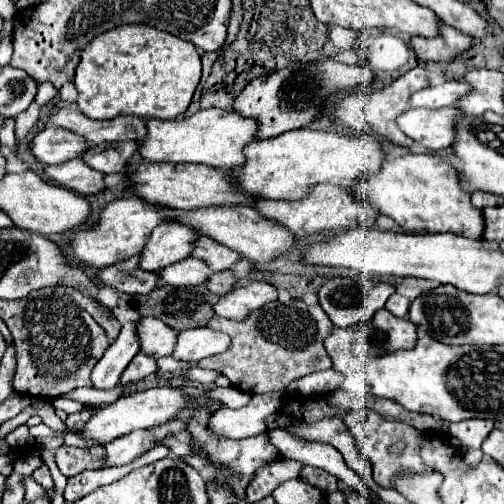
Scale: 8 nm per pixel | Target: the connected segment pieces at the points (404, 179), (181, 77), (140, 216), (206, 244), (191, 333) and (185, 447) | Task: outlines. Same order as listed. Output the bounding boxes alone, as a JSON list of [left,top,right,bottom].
[[350,155,484,239],[74,25,202,119],[72,197,172,269],[192,237,242,273],[172,327,230,363],[160,435,192,457]]

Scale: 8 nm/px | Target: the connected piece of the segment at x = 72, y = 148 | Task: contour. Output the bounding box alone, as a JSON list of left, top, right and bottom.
[30,125,90,165]

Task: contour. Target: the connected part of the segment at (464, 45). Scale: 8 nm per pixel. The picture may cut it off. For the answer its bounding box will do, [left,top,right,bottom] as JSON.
[414,23,472,61]

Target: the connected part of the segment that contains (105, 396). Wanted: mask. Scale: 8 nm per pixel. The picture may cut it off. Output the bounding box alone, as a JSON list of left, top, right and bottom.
[62,383,130,403]

